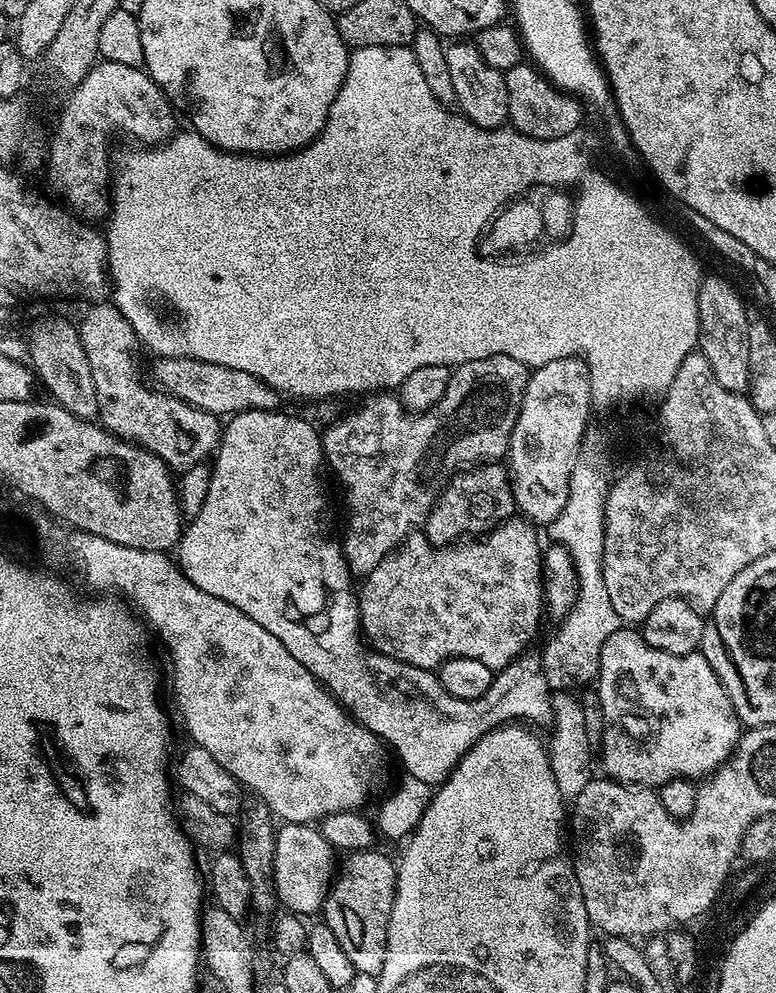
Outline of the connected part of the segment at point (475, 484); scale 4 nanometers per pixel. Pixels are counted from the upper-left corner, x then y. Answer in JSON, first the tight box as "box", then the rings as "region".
{"box":[423,466,517,546],"region":[[[472,466],[461,471],[448,484],[444,493],[435,497],[428,521],[423,524],[423,535],[433,546],[443,546],[459,541],[469,534],[490,532],[506,520],[517,515],[516,499],[507,467]]]}

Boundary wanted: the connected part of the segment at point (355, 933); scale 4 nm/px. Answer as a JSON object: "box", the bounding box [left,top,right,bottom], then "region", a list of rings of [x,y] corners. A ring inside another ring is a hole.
{"box":[322,848,398,977],"region":[[[374,848],[364,849],[343,857],[324,900],[322,918],[334,931],[356,971],[379,977],[385,964],[385,943],[396,897],[398,870],[394,860],[376,851]]]}

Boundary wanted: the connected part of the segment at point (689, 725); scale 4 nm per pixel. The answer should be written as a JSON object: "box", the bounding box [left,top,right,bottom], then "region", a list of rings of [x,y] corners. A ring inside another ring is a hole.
{"box":[598,626,742,790],"region":[[[622,626],[600,651],[600,674],[598,677],[598,703],[604,711],[604,735],[598,760],[604,763],[603,775],[610,780],[627,782],[653,790],[671,780],[707,778],[732,757],[736,743],[740,741],[742,727],[736,717],[736,708],[724,689],[712,664],[697,650],[679,656],[654,650],[632,626]]]}

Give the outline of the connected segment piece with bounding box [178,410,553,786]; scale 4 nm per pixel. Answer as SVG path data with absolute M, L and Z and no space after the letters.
M280 411L237 412L227 421L214 453L216 464L211 465L212 481L209 486L209 494L202 504L201 512L197 517L192 518L187 527L183 529L178 545L178 553L180 552L178 567L184 576L190 578L194 582L194 586L206 590L206 594L214 594L214 598L222 598L226 602L230 602L230 606L238 606L238 610L242 610L242 614L254 618L254 622L258 622L258 626L262 626L270 634L274 634L274 638L278 638L278 642L282 642L282 646L286 646L286 650L290 650L290 654L294 654L294 658L298 658L298 662L302 662L302 666L306 666L306 670L310 670L310 674L314 674L317 680L344 705L356 723L369 728L375 736L380 737L391 751L392 748L396 751L397 758L404 763L405 769L403 771L409 776L418 778L421 782L433 786L443 784L456 768L459 760L493 728L501 727L509 722L524 722L524 719L533 720L536 724L551 725L553 723L553 693L548 687L548 679L544 673L540 656L535 651L529 650L514 662L510 662L505 668L499 669L493 675L492 685L486 690L486 694L465 698L455 696L445 690L435 671L415 668L412 664L404 664L402 661L394 659L393 656L386 656L382 652L377 652L375 648L365 643L360 627L358 592L354 584L352 588L354 574L348 568L348 560L344 557L341 541L339 539L332 540L327 526L324 525L324 484L320 481L320 471L325 471L326 461L321 433L318 428L316 432L315 426L307 424L302 417L287 416L286 413Z

